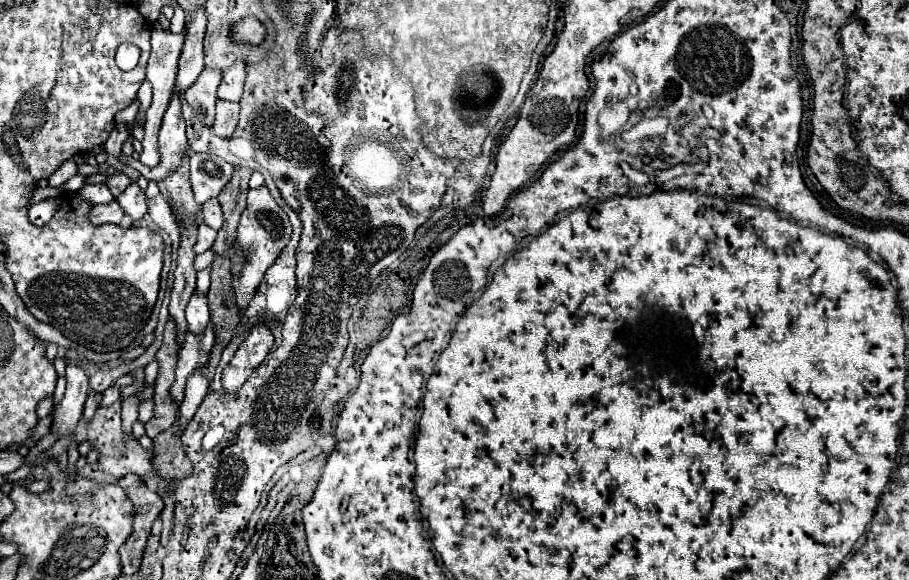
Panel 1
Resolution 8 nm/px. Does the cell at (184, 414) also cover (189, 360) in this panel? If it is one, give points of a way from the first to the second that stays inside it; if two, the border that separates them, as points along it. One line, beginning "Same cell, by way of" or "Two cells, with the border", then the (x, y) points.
Two cells, with the border (179, 407), (182, 405), (186, 384), (190, 376), (193, 376), (194, 372), (202, 369)

